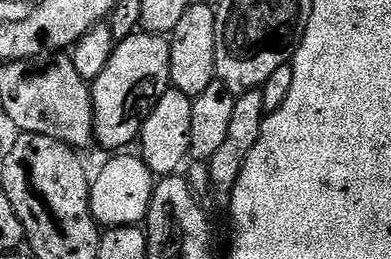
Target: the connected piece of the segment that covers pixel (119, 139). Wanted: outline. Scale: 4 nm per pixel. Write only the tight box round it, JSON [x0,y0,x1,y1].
[90,30,171,150]

